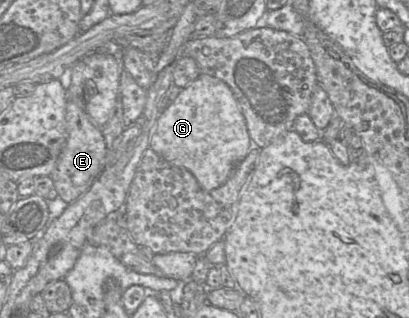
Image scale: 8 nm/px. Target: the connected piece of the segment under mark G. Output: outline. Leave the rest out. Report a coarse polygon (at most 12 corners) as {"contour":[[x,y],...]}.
{"contour":[[201,74],[149,147],[203,190],[254,146],[231,88]]}

